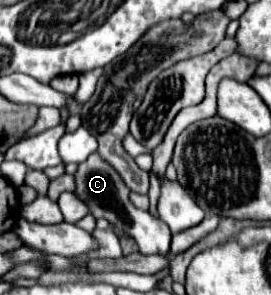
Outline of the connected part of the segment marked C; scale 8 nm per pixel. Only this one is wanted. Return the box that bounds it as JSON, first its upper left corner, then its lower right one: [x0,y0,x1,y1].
[74,153,170,255]

